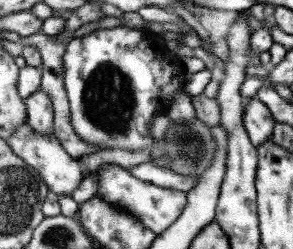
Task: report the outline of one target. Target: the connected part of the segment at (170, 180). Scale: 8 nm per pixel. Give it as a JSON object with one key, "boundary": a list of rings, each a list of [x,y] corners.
{"boundary":[[[152,162],[148,164],[138,164],[134,168],[128,168],[130,174],[134,174],[134,178],[150,182],[154,186],[160,186],[164,190],[174,190],[174,192],[190,192],[192,190],[192,180],[180,174],[174,174],[170,170],[164,170],[160,166],[154,166]]]}

